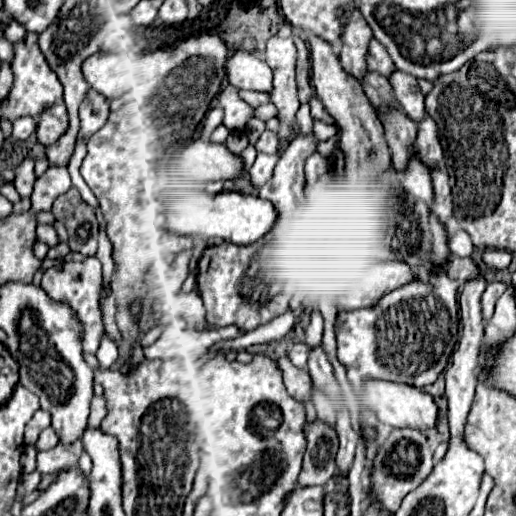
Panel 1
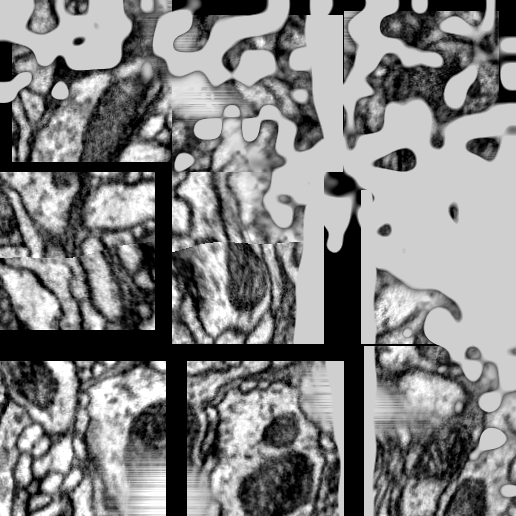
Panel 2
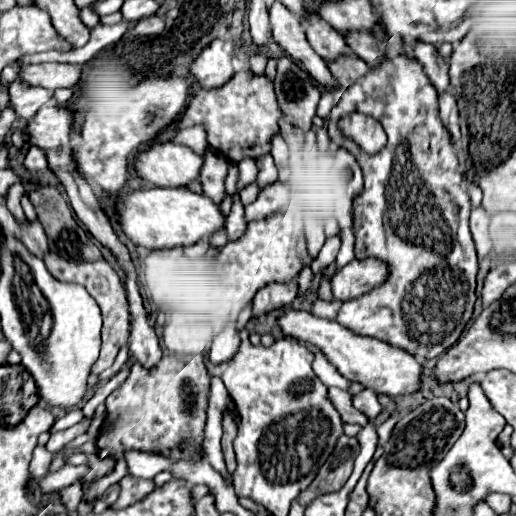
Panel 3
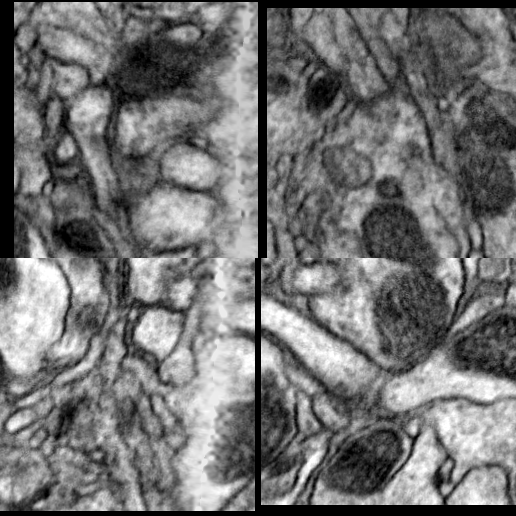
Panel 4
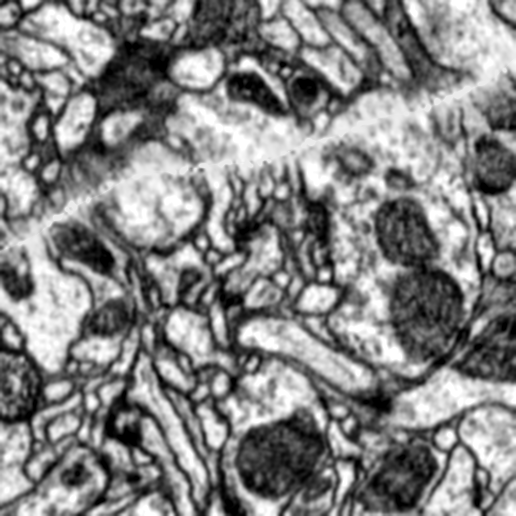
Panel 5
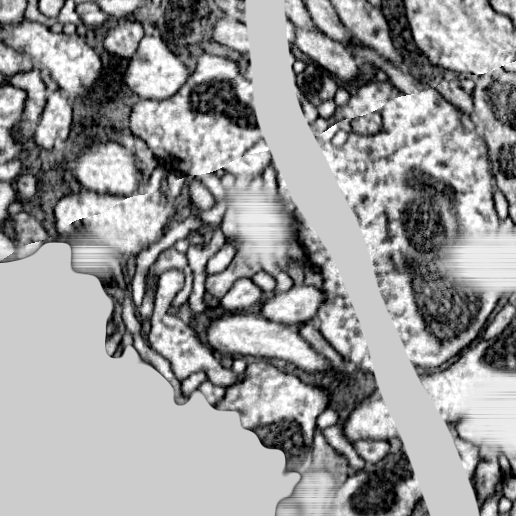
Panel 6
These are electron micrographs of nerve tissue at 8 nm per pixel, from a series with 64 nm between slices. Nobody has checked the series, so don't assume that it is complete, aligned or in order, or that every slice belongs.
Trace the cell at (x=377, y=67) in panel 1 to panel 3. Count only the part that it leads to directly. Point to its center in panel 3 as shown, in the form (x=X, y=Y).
(x=354, y=14)

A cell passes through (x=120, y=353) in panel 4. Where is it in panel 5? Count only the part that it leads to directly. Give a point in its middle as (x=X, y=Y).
(x=148, y=391)

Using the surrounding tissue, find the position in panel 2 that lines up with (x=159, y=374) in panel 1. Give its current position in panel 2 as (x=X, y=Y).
(x=158, y=382)

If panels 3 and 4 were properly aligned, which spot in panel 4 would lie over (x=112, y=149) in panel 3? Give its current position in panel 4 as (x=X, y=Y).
(x=146, y=147)

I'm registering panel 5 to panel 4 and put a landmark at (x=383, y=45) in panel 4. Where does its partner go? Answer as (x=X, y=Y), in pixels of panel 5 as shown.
(x=360, y=41)

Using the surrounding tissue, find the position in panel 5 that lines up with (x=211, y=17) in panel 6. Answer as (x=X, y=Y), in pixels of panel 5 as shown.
(x=243, y=7)

